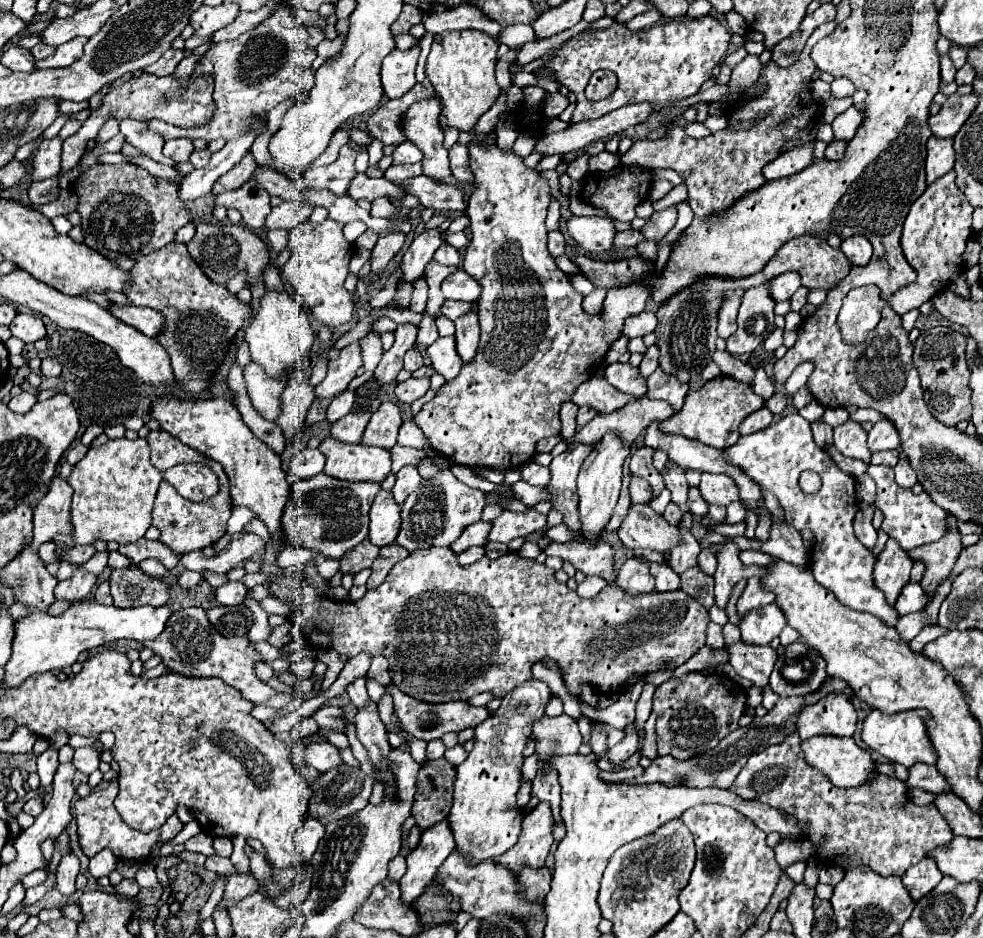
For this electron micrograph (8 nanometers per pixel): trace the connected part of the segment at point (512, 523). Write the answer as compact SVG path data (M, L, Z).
M532 507L524 513L502 511L502 515L498 519L494 519L494 523L492 523L488 541L510 543L514 537L528 537L530 533L540 531L544 527L546 527L546 515L540 515Z

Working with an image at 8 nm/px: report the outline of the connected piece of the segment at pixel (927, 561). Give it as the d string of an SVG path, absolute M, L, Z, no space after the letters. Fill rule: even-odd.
M948 515L948 531L940 541L934 541L932 545L922 545L920 549L912 549L910 557L914 561L920 561L926 565L926 573L920 581L922 589L928 593L928 601L934 599L934 593L942 581L946 581L952 573L952 567L960 555L962 549L962 535L956 527L956 517Z

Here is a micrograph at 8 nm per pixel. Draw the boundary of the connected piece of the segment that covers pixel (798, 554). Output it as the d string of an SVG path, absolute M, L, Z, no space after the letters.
M776 519L772 523L770 539L762 543L756 539L750 540L745 536L730 537L738 545L740 550L761 550L762 553L770 553L772 557L780 557L786 563L806 567L808 565L808 551L802 543L802 537L796 529L790 525L778 525Z

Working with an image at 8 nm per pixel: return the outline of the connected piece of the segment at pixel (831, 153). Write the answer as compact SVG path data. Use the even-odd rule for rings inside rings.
M832 141L828 145L828 149L826 149L826 157L828 159L842 159L844 151L846 151L846 143L844 141Z

